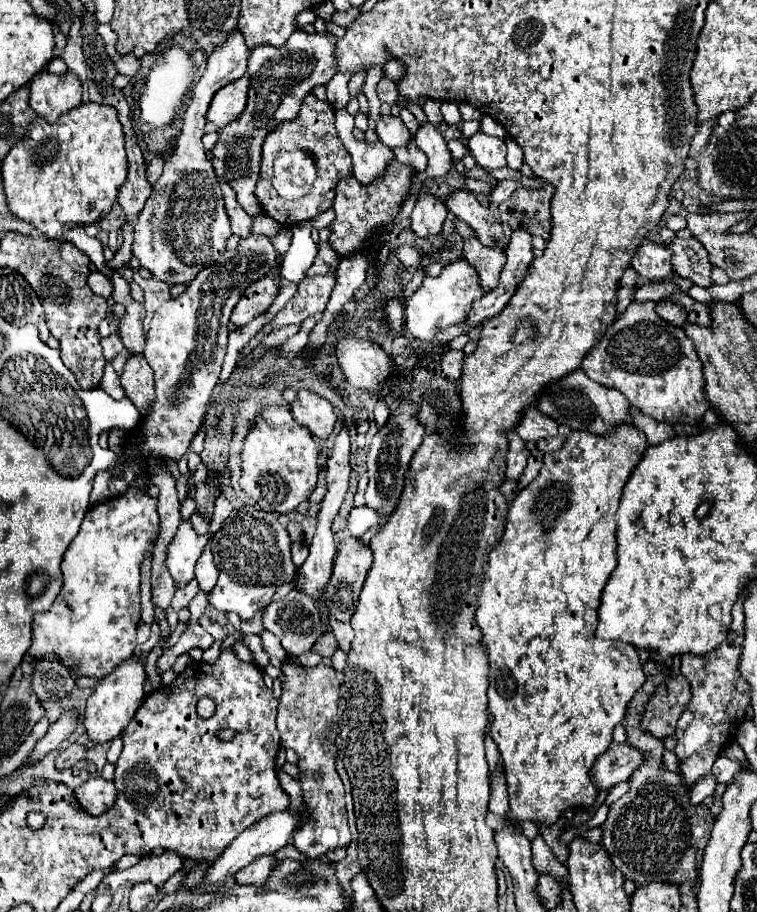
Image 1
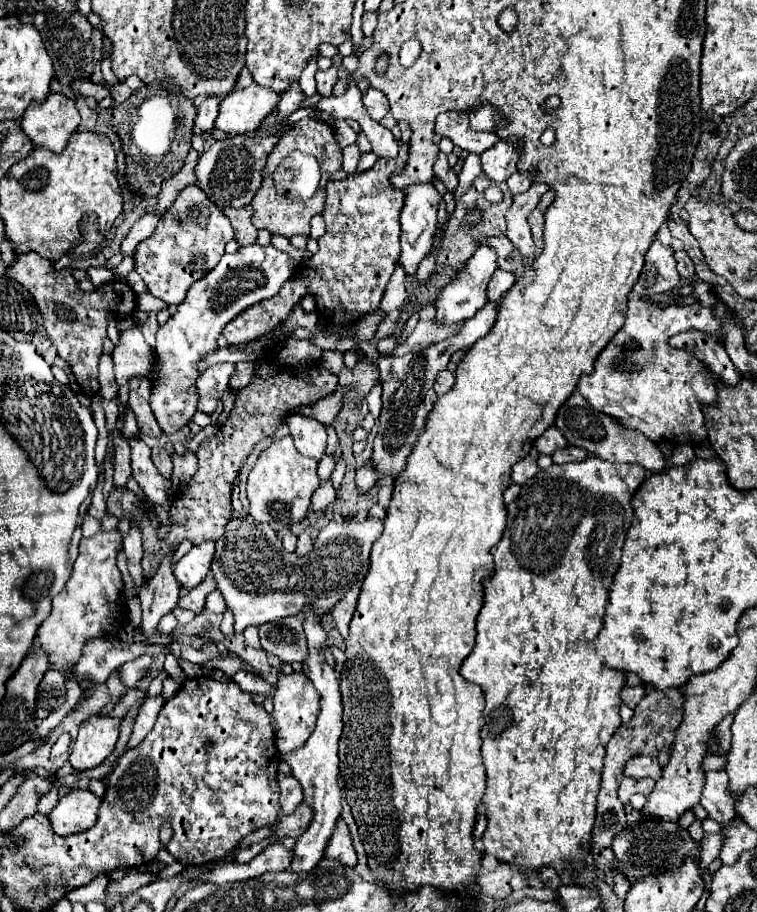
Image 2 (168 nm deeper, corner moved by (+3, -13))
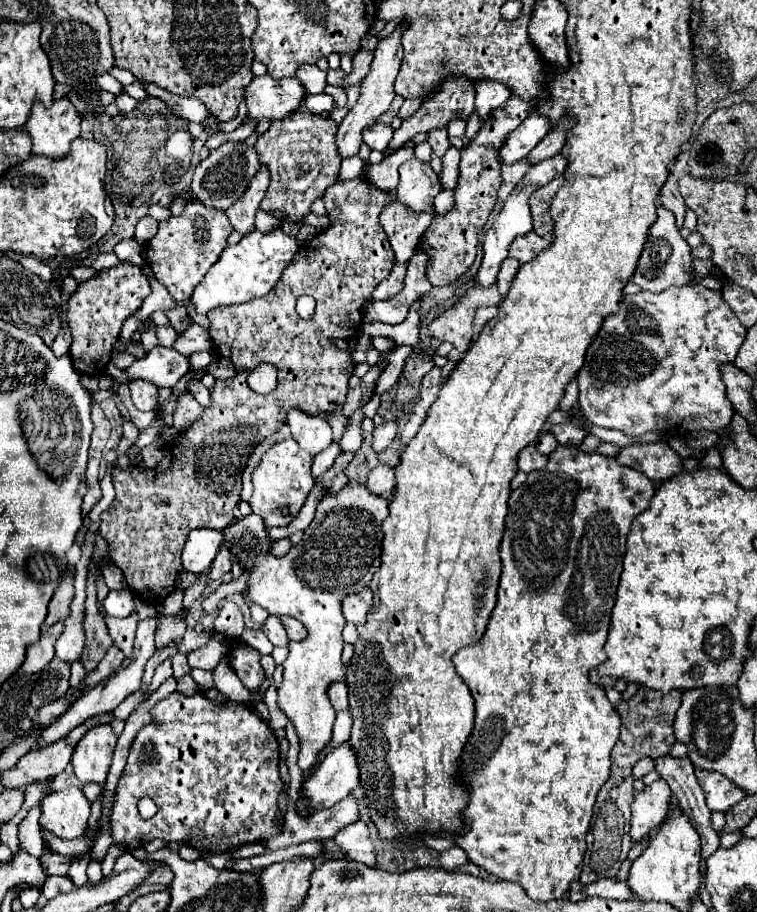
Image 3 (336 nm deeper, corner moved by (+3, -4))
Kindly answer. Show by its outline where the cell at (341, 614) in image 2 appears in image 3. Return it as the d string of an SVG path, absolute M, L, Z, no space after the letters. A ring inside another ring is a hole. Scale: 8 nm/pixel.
M364 587L358 593L350 593L344 601L342 601L342 613L346 617L346 621L354 623L354 625L364 625L366 615L372 607L372 591L368 587Z

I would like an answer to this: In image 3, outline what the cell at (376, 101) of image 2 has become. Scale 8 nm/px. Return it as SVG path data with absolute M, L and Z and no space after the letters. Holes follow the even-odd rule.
M392 33L390 37L386 37L384 41L380 41L380 45L374 51L374 59L370 65L370 71L366 75L366 79L360 85L360 97L356 101L356 105L350 109L350 113L344 117L344 121L340 123L338 135L336 135L336 145L340 151L340 157L350 157L356 155L360 145L362 145L362 131L370 125L376 123L376 119L388 111L392 99L394 99L394 79L398 75L400 69L400 61L402 61L402 49L400 49L400 33Z

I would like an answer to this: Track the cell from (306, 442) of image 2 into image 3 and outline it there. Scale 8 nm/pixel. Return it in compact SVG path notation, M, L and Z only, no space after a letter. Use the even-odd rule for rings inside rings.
M290 409L288 425L298 445L306 449L312 457L332 443L332 429L322 415L308 415L300 409Z

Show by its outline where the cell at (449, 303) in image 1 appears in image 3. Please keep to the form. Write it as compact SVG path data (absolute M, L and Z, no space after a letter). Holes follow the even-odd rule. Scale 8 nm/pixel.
M526 187L526 189L514 189L508 195L502 211L496 217L496 229L488 229L484 237L482 243L484 257L472 281L474 287L492 287L492 283L496 283L500 261L508 257L508 245L514 241L514 237L532 231L532 219L528 207L528 197L532 191L534 187Z

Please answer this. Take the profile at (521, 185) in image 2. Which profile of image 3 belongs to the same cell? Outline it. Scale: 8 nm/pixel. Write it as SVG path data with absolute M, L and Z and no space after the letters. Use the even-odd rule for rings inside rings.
M556 129L556 133L548 133L526 157L530 165L536 165L548 157L556 157L564 145L564 129Z

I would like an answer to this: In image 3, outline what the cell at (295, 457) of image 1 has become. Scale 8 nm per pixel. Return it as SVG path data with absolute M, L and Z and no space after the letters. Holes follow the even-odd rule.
M288 437L280 443L274 443L262 455L258 467L252 473L254 493L252 493L250 505L256 515L264 517L264 523L268 529L276 527L276 525L288 525L298 515L310 489L314 487L310 467L312 467L312 457L306 451L302 451L292 437Z

